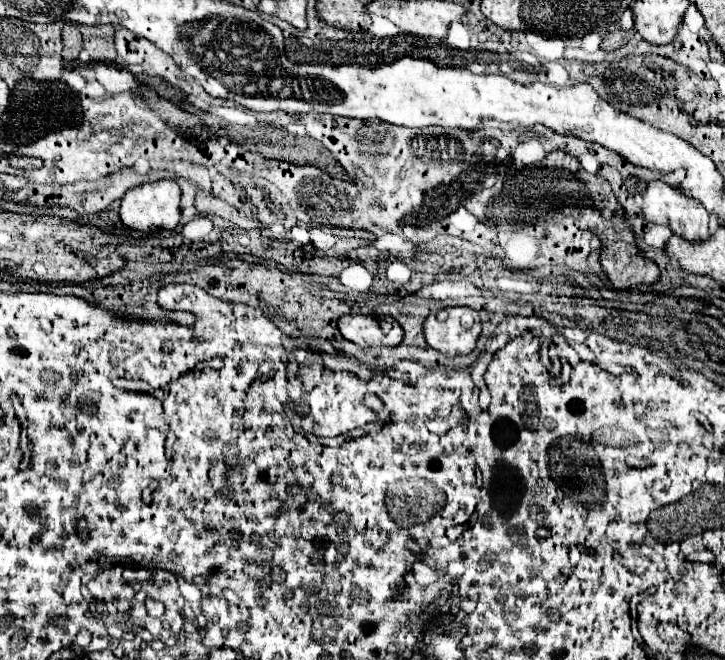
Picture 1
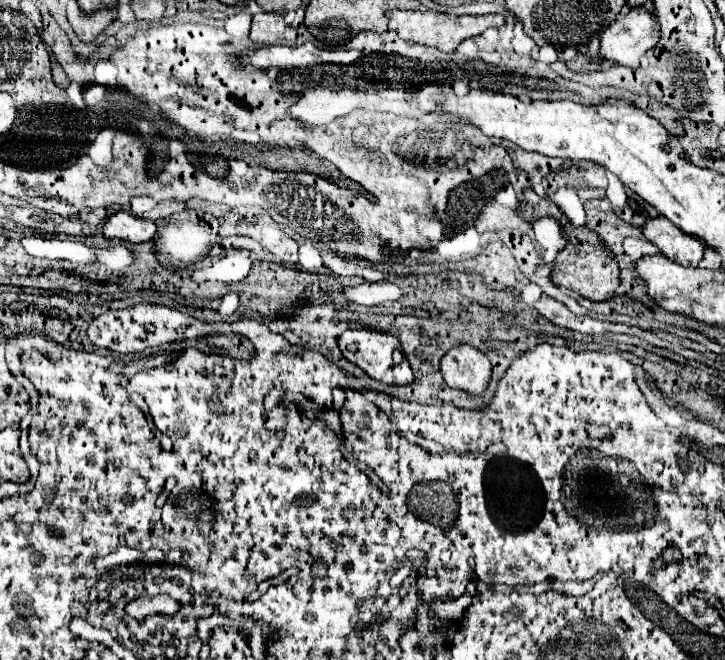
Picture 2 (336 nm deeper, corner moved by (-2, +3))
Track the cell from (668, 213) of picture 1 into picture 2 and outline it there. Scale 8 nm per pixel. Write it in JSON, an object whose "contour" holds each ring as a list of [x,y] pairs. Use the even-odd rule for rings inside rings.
{"contour":[[[664,217],[648,219],[642,227],[642,233],[650,243],[658,247],[658,251],[662,251],[662,255],[684,267],[698,267],[702,261],[704,245],[698,239],[682,233]]]}

